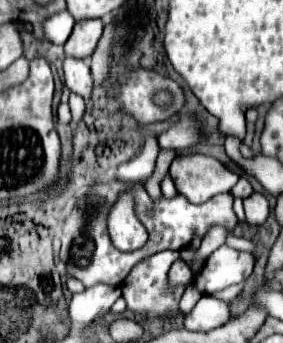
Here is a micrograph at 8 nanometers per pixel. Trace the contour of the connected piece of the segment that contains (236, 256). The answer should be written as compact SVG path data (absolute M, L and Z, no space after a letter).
M220 246L208 256L194 284L202 294L212 294L228 288L230 284L244 282L252 274L252 268L254 256L250 252Z

